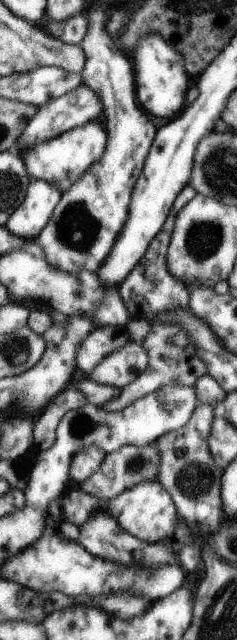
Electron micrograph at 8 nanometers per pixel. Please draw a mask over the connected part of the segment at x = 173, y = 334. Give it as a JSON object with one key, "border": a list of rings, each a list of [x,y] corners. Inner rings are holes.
{"border":[[[153,323],[150,325],[148,335],[142,340],[141,344],[144,346],[148,356],[149,362],[146,369],[136,376],[132,383],[129,383],[120,390],[120,395],[116,396],[109,403],[106,403],[103,410],[116,411],[122,409],[124,406],[131,404],[135,399],[141,398],[149,393],[154,393],[162,386],[180,385],[193,386],[196,380],[208,375],[208,370],[201,358],[197,356],[193,344],[189,340],[189,334],[175,323]]]}

